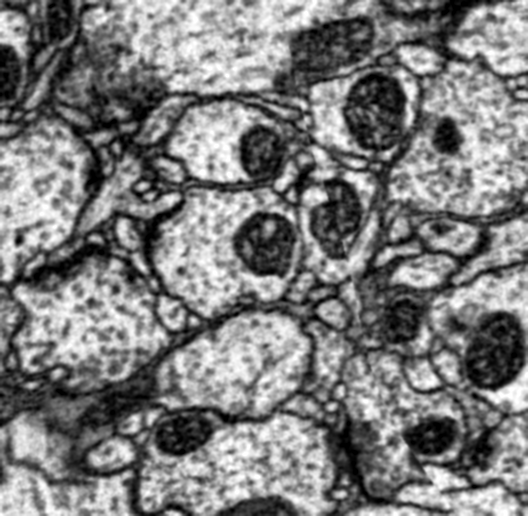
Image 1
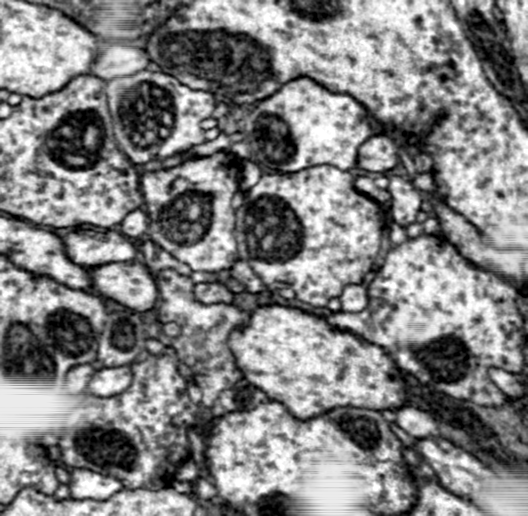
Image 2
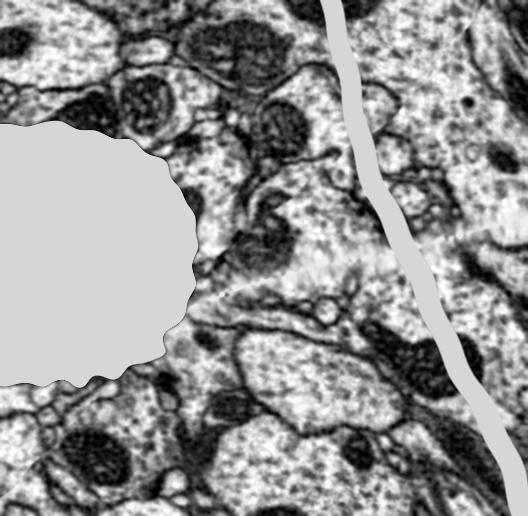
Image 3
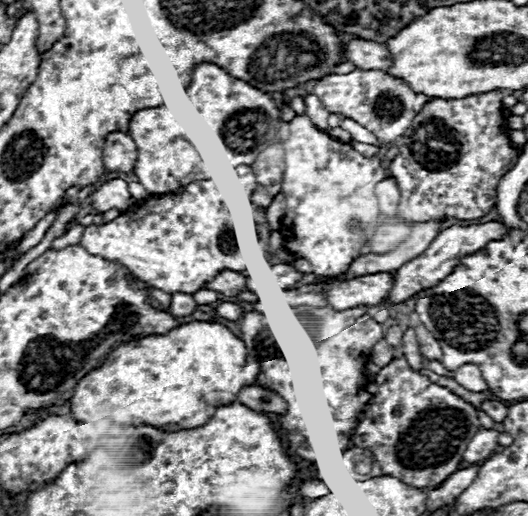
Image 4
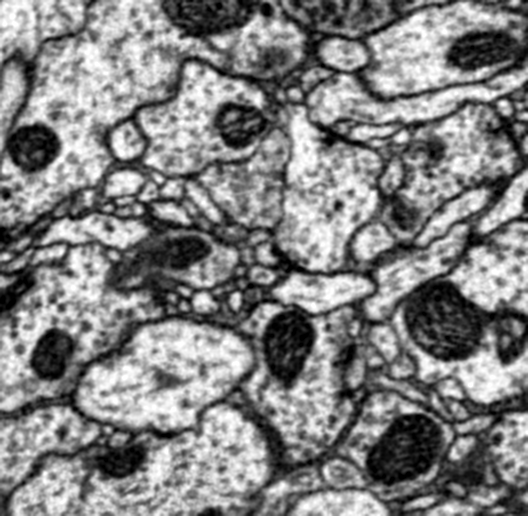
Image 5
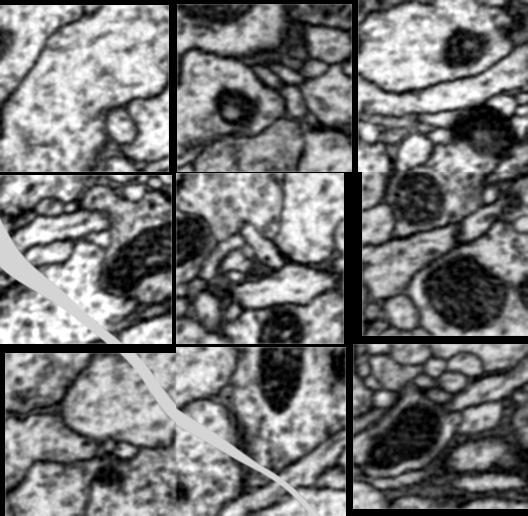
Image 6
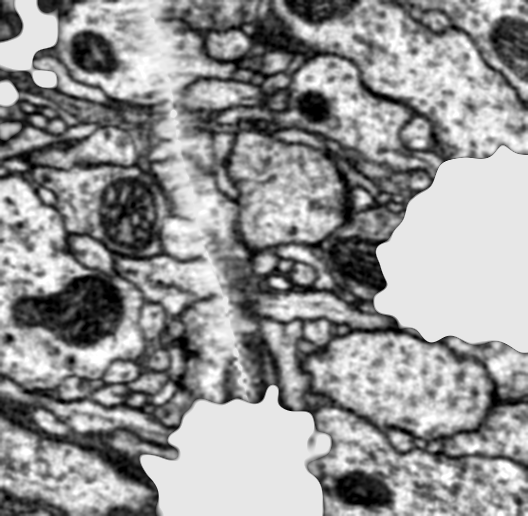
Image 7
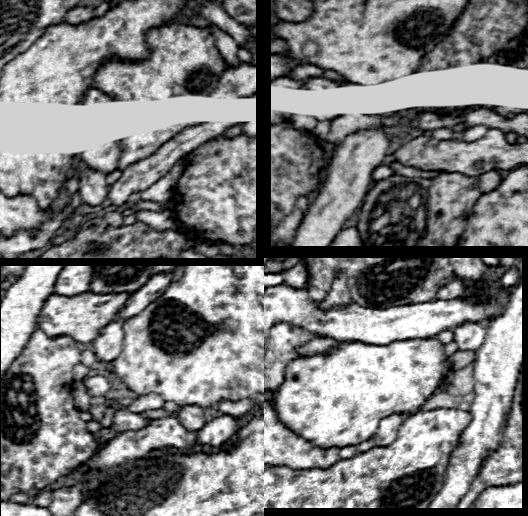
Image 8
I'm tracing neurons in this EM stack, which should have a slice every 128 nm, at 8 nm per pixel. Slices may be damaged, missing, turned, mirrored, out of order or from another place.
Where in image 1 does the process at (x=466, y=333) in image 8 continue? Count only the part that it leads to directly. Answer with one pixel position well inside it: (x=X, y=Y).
(x=173, y=313)

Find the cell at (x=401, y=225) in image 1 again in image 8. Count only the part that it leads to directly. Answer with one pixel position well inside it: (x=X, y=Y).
(x=474, y=159)

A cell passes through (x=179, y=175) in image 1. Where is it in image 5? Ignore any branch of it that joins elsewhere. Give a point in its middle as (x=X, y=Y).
(x=128, y=143)

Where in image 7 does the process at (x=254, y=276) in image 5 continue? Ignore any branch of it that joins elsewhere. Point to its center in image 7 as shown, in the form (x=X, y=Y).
(x=302, y=275)

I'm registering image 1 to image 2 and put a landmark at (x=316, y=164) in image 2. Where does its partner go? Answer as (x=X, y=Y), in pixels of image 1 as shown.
(x=215, y=173)

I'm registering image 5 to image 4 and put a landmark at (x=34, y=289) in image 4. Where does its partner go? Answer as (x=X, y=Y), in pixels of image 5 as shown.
(x=53, y=280)

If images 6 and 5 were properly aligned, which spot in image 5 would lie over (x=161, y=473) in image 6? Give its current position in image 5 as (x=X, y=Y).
(x=160, y=460)

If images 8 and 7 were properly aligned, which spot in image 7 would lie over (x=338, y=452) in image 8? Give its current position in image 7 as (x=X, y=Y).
(x=448, y=448)

